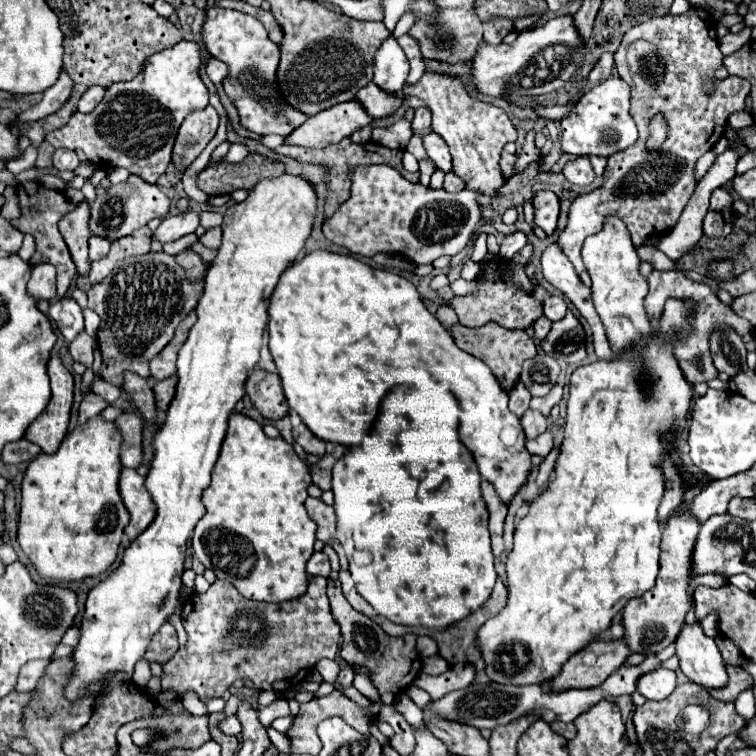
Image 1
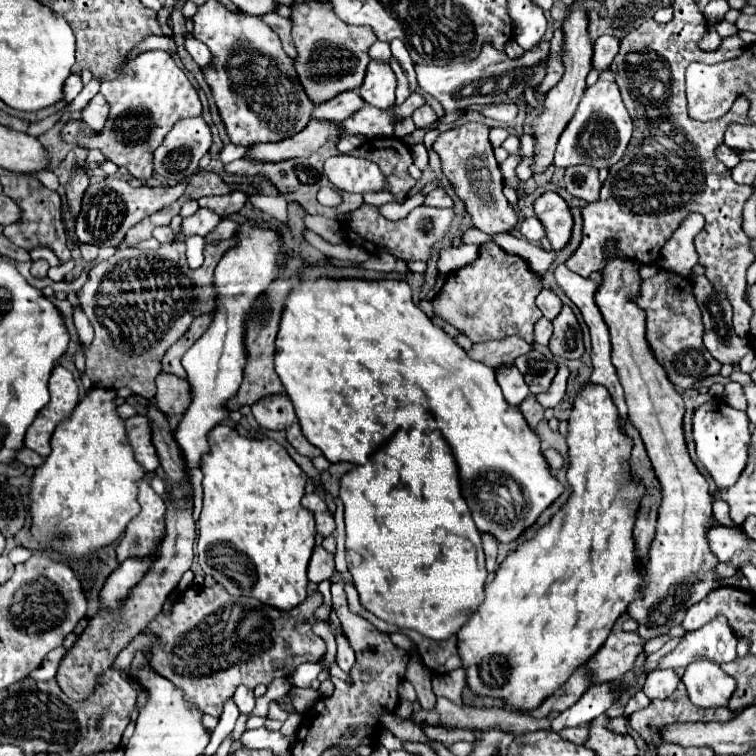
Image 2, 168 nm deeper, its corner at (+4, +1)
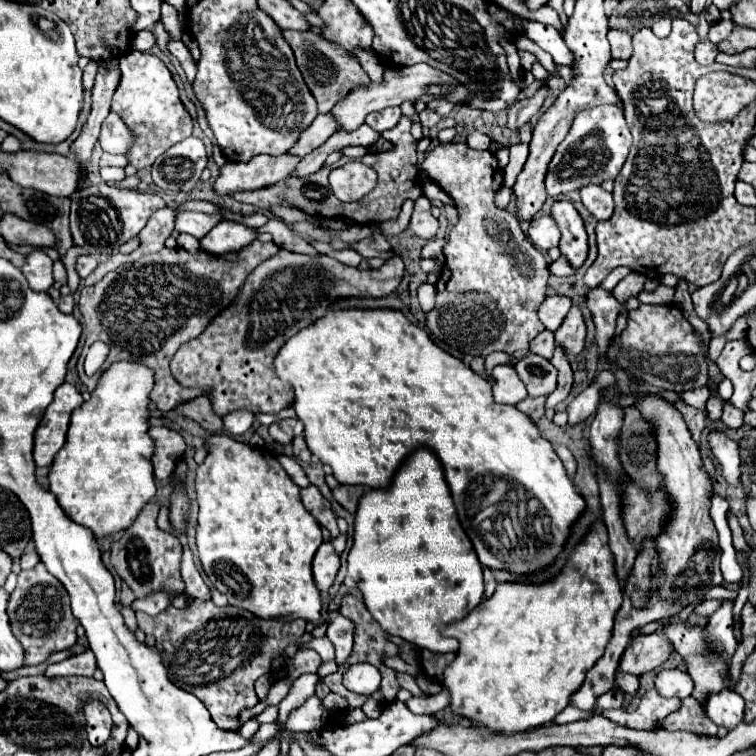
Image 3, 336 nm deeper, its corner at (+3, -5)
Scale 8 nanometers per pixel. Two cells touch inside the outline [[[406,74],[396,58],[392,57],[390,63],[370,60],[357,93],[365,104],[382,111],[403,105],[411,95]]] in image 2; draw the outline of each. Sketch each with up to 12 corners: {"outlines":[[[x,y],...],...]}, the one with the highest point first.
{"outlines":[[[396,58],[390,60],[396,74],[395,104],[403,105],[411,95],[407,73]],[[370,60],[357,93],[382,111],[395,106],[396,74]]]}

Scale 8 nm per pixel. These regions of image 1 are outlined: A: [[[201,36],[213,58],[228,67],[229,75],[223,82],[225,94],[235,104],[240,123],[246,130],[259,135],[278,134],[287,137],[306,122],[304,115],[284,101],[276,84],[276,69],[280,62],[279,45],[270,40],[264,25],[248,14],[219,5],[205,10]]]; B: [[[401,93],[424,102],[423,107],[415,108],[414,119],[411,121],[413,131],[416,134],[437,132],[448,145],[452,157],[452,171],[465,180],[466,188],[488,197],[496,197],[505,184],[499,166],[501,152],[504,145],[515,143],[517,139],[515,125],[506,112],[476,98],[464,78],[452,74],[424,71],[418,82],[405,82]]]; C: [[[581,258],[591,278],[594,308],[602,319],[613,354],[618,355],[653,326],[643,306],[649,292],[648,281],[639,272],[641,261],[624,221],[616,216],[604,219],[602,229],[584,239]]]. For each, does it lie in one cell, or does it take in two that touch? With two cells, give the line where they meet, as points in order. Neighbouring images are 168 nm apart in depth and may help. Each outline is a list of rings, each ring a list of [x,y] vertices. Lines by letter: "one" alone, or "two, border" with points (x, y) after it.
A: one
B: two, border (424, 106), (430, 111), (431, 130)
C: one

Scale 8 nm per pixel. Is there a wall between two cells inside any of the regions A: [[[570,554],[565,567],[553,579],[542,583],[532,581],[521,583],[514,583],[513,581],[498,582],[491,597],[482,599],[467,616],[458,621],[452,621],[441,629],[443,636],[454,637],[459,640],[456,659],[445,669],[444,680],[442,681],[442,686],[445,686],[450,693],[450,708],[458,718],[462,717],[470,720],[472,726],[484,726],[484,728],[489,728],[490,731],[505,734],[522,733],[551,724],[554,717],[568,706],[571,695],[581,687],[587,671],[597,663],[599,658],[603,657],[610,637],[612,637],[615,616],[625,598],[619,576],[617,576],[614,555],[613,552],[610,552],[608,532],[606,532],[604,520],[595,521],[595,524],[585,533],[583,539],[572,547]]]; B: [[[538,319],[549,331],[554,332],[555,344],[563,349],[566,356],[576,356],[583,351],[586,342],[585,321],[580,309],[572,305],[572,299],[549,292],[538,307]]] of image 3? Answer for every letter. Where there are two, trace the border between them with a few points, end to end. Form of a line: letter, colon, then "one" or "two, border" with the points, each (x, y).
A: one
B: two, border (573, 305), (562, 319), (554, 332)

